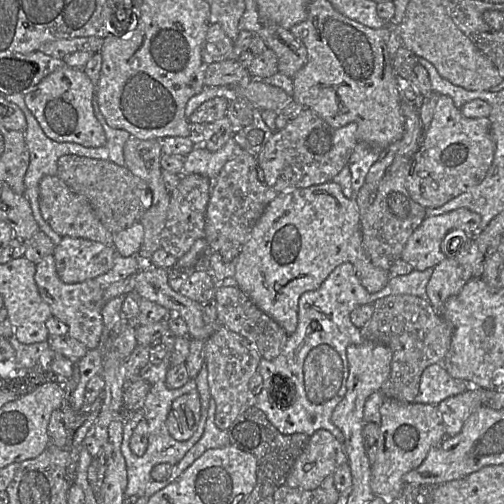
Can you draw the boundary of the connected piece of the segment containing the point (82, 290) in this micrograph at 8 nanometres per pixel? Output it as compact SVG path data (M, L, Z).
M53 255L44 257L36 264L35 282L42 299L49 305L52 316L69 327L68 335L86 345L88 349L97 349L104 331L102 309L104 289L95 279L81 283L66 284L57 275Z

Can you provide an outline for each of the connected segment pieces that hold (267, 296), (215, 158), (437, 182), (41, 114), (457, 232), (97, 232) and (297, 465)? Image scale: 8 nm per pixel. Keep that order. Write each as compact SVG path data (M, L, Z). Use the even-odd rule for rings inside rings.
M329 181L308 188L288 189L277 194L267 205L248 240L241 246L236 258L234 279L237 286L262 312L291 335L298 324L300 296L318 289L328 275L345 262L353 264L361 284L370 293L383 289L391 276L389 271L374 266L365 253L356 200L347 198L339 184Z
M233 137L218 151L211 152L197 145L185 158L183 174L200 174L215 181L224 164L242 149Z
M440 95L431 123L411 160L406 188L411 198L423 208L441 207L484 180L494 152L489 118L466 118L449 96Z
M65 65L36 85L24 96L24 103L35 117L45 135L56 142L72 142L97 148L106 143L106 135L94 115L92 99L95 86L82 69Z
M459 208L441 215L425 217L423 222L409 237L401 254L401 259L414 270L423 271L434 268L441 263L450 252L459 252L464 245L466 236L476 235L480 229L480 216L466 208ZM450 242L446 254L442 252L442 244Z
M47 175L40 180L39 207L43 219L58 235L85 238L113 246L114 234L103 226L89 201L70 189L57 175Z
M317 430L295 461L285 485L302 490L313 490L348 458L343 444L329 431Z

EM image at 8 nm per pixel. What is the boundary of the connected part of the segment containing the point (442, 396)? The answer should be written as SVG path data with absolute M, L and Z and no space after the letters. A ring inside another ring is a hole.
M442 363L425 368L421 374L419 392L413 403L438 405L448 397L458 395L468 388L468 384L450 376Z

